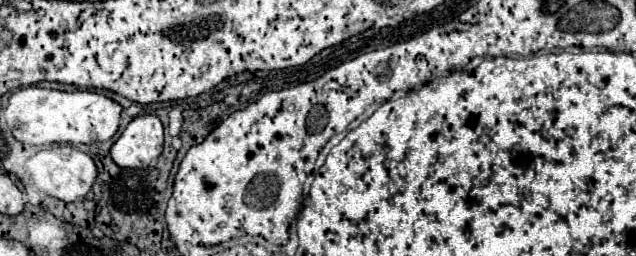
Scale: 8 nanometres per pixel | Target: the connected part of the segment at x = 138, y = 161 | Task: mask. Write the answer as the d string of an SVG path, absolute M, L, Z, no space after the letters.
M142 115L142 117L136 117L128 123L128 127L120 135L120 139L112 145L110 153L112 153L112 159L116 161L116 165L120 165L120 167L130 167L130 169L144 167L146 169L152 163L152 159L160 157L162 147L164 147L162 121L156 115Z

